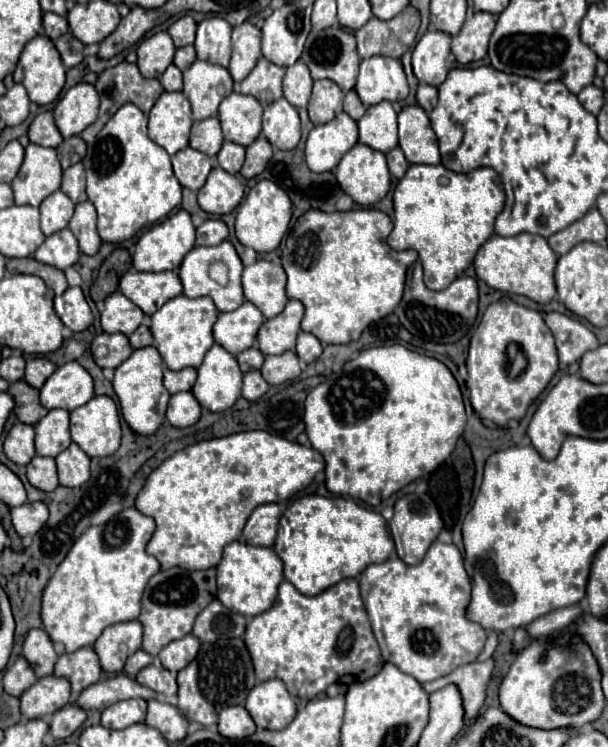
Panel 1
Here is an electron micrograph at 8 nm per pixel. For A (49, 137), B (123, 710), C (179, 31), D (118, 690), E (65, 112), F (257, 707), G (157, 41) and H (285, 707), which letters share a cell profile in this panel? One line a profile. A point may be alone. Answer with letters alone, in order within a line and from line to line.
A
B
C
D
E
F H
G

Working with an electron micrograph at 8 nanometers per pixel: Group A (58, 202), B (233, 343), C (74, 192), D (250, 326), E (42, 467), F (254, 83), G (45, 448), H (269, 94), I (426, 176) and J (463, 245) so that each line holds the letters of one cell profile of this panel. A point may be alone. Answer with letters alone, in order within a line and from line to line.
A
B D
C
E
F H
G
I J

